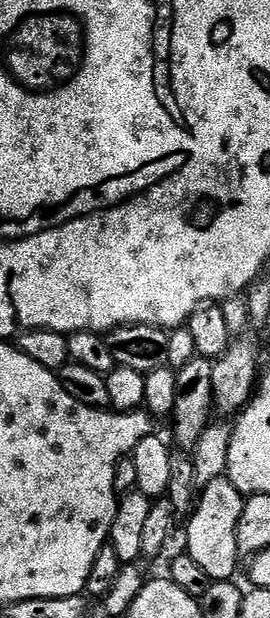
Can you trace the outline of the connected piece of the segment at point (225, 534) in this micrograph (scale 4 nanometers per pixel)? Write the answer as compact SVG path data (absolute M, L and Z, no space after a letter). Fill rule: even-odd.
M228 478L215 479L203 484L194 510L187 520L188 547L186 554L194 557L213 581L228 581L236 571L236 562L242 559L238 549L238 525L246 499Z

